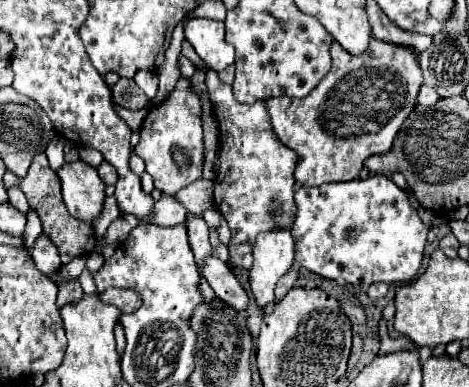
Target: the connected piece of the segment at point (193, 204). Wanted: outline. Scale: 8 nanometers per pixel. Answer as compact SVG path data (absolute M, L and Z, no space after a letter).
M196 180L190 186L182 188L176 198L180 198L180 202L184 204L184 208L192 214L202 214L208 208L214 208L214 198L212 198L212 188L214 182L212 180Z

